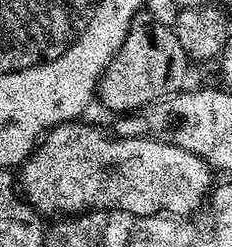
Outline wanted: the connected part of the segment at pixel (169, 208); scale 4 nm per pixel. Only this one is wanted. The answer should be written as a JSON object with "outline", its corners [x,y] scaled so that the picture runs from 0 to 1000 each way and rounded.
{"outline":[[[332,486],[323,494],[272,494],[207,530],[172,575],[155,587],[155,603],[138,611],[129,636],[103,644],[78,676],[78,769],[95,798],[116,810],[177,874],[289,874],[297,866],[362,866],[375,850],[440,850],[453,858],[487,858],[483,850],[539,850],[543,862],[569,866],[573,887],[591,883],[664,883],[677,874],[754,874],[763,883],[810,883],[858,842],[884,830],[888,806],[901,798],[905,773],[918,765],[922,733],[914,709],[922,688],[862,632],[836,615],[802,611],[797,599],[759,595],[741,579],[685,575],[659,555],[603,559],[522,559],[496,538],[461,534],[431,510],[392,510],[366,486]]]}

